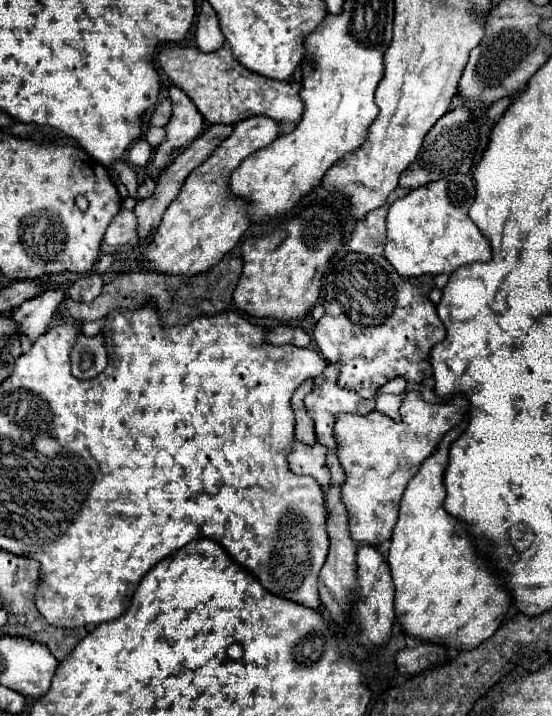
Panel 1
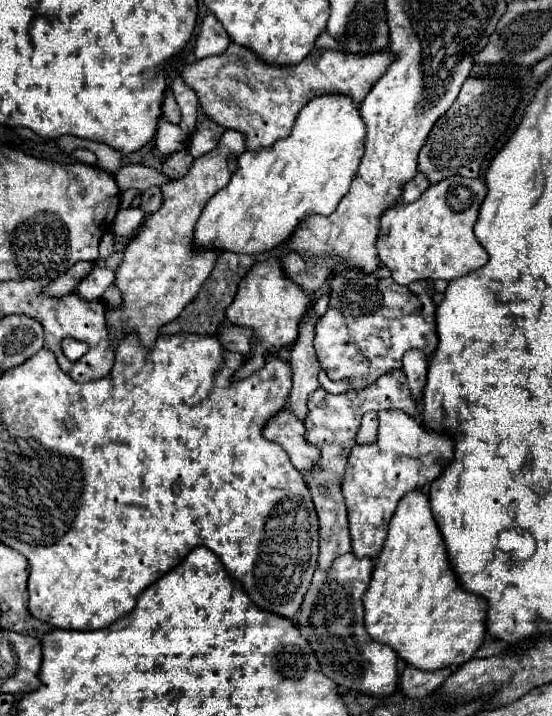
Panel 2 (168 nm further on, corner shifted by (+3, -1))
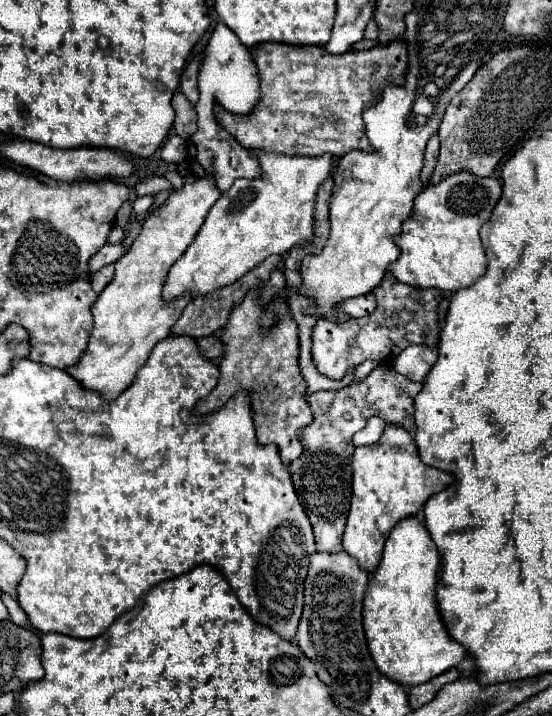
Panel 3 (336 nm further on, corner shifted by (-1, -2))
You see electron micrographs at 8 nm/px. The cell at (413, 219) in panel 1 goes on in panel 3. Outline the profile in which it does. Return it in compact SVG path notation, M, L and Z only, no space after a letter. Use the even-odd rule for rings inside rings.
M457 172L439 184L425 186L415 198L411 216L403 222L403 232L397 236L401 256L389 266L389 272L413 288L455 292L473 284L487 266L479 228L489 220L499 198L501 182L497 178L481 178L469 172Z

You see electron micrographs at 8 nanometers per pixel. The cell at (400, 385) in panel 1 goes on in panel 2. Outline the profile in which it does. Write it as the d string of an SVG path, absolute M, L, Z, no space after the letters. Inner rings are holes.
M401 369L387 371L375 383L365 389L351 389L341 395L325 393L323 389L309 397L309 413L305 417L305 439L321 449L321 461L307 473L307 487L311 491L311 499L319 519L319 567L327 569L337 555L351 551L351 537L349 537L349 523L347 523L347 507L343 503L341 481L345 475L345 463L349 457L351 447L355 445L355 435L361 425L361 417L367 411L381 411L381 409L401 409L407 415L415 417L417 401L413 399L407 377Z

